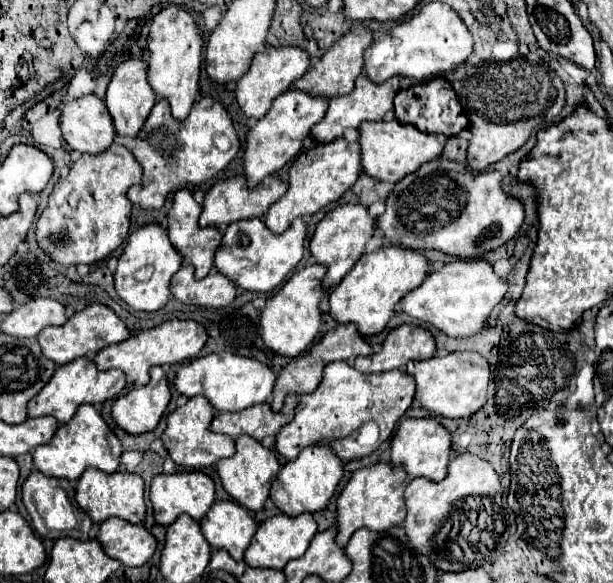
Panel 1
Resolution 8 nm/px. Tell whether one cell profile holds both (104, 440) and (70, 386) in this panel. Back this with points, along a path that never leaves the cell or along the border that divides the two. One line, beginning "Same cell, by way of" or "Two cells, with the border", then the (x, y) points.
Two cells, with the border (58, 425), (69, 422), (69, 420), (71, 420), (71, 418), (73, 418), (73, 416), (75, 415), (77, 408), (81, 406), (81, 404), (93, 405)

